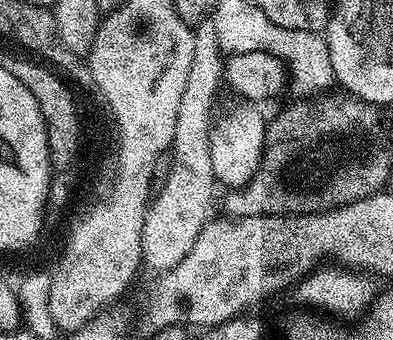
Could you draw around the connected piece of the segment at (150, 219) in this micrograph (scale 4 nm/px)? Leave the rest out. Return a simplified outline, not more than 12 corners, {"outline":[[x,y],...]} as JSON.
{"outline":[[211,20],[142,224],[143,265],[186,260],[218,190],[210,138],[226,54]]}

